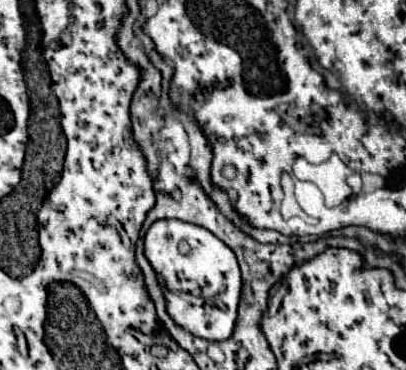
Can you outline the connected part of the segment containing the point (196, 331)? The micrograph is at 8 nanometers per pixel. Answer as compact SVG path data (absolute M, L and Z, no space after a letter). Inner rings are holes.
M177 219L155 221L145 235L145 257L157 273L157 281L167 301L167 313L169 317L173 317L173 321L179 327L207 341L225 341L231 337L237 323L237 309L239 309L239 297L241 297L241 269L237 265L237 257L233 257L233 251L221 239L213 237L213 233L193 223L185 223ZM181 241L187 241L191 245L189 255L181 255L177 251L177 245Z

